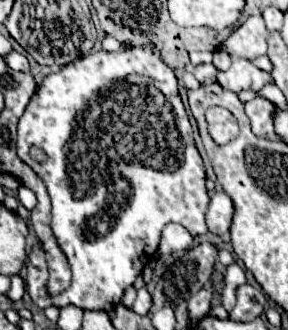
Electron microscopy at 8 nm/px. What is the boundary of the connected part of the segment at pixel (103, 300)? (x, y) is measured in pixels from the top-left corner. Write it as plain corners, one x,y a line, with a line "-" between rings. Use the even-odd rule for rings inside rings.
126,47
122,53
108,53
108,51
94,51
86,57
80,57
76,61
72,61
70,65
66,65
62,71
56,71
52,75
48,75
44,79
44,83
36,89
32,101
28,103
24,115
20,117
18,123
18,155
24,163
28,163
46,183
50,199
52,199
52,233
58,241
58,247
62,249
62,253
66,255
70,269
72,269
72,285
60,293
58,297
50,297
46,293
46,281
48,281
48,265
44,259
44,249
40,243
36,243
32,247
32,253
28,257
28,293
32,297
32,301
40,307
46,309
50,305
54,307
66,307
66,305
76,305
80,309
100,309
100,311
110,311
116,305
120,305
120,299
126,291
126,287
130,287
136,277
142,273
144,265
156,255
158,251
158,241
160,241
160,233
164,229
166,223
180,223
188,229
188,233
192,237
204,235
206,223
204,223
204,211
208,205
208,193
206,193
206,173
204,173
204,163
202,157
194,145
194,137
192,137
192,125
188,121
188,115
184,111
184,105
178,97
178,85
176,85
176,77
172,73
172,69
168,65
162,63
162,59
158,57
158,53
154,53
150,47
-
38,147
46,153
44,161
36,161
30,157
30,149

